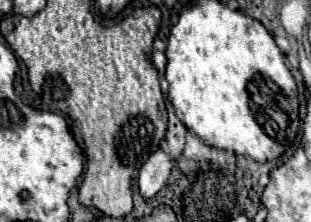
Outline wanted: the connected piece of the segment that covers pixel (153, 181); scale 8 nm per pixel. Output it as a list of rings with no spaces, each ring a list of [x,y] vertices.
[[[161,147],[155,149],[139,169],[137,183],[141,195],[145,199],[151,199],[155,193],[159,193],[165,187],[171,169],[173,169],[173,157],[165,153]]]

